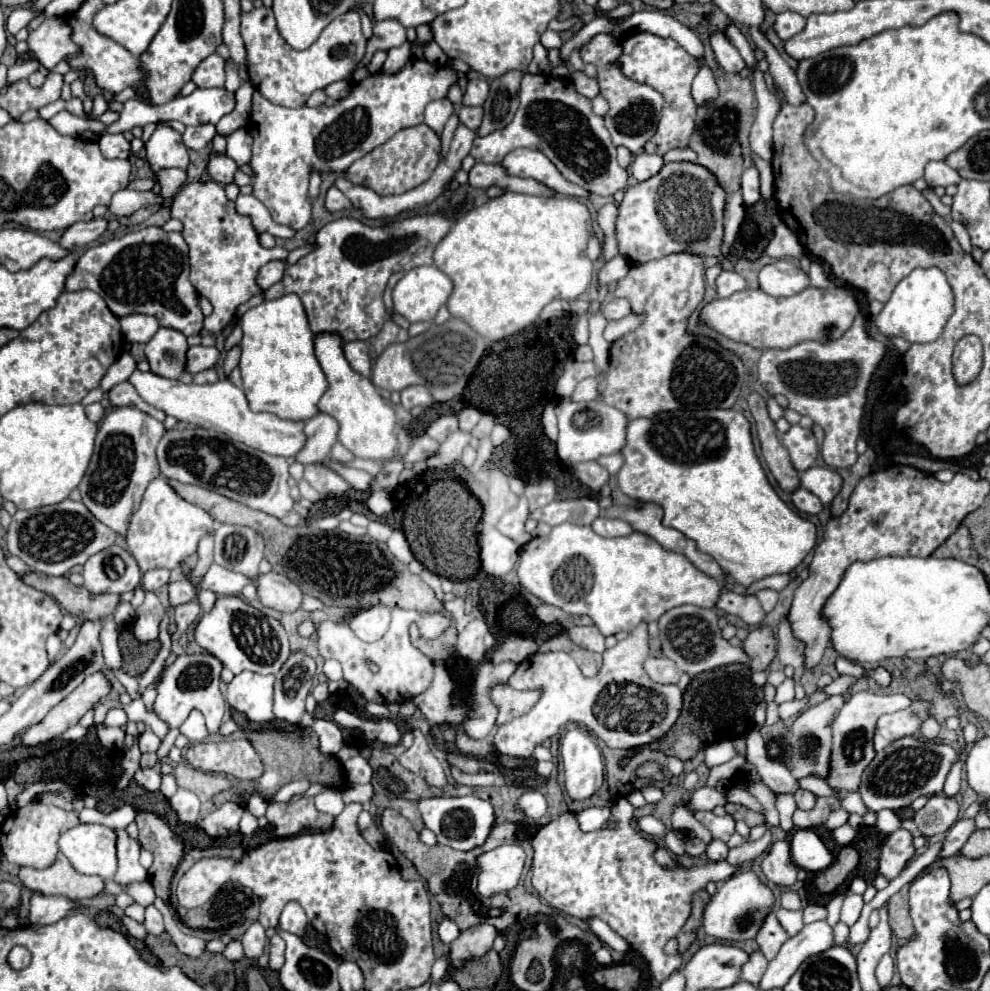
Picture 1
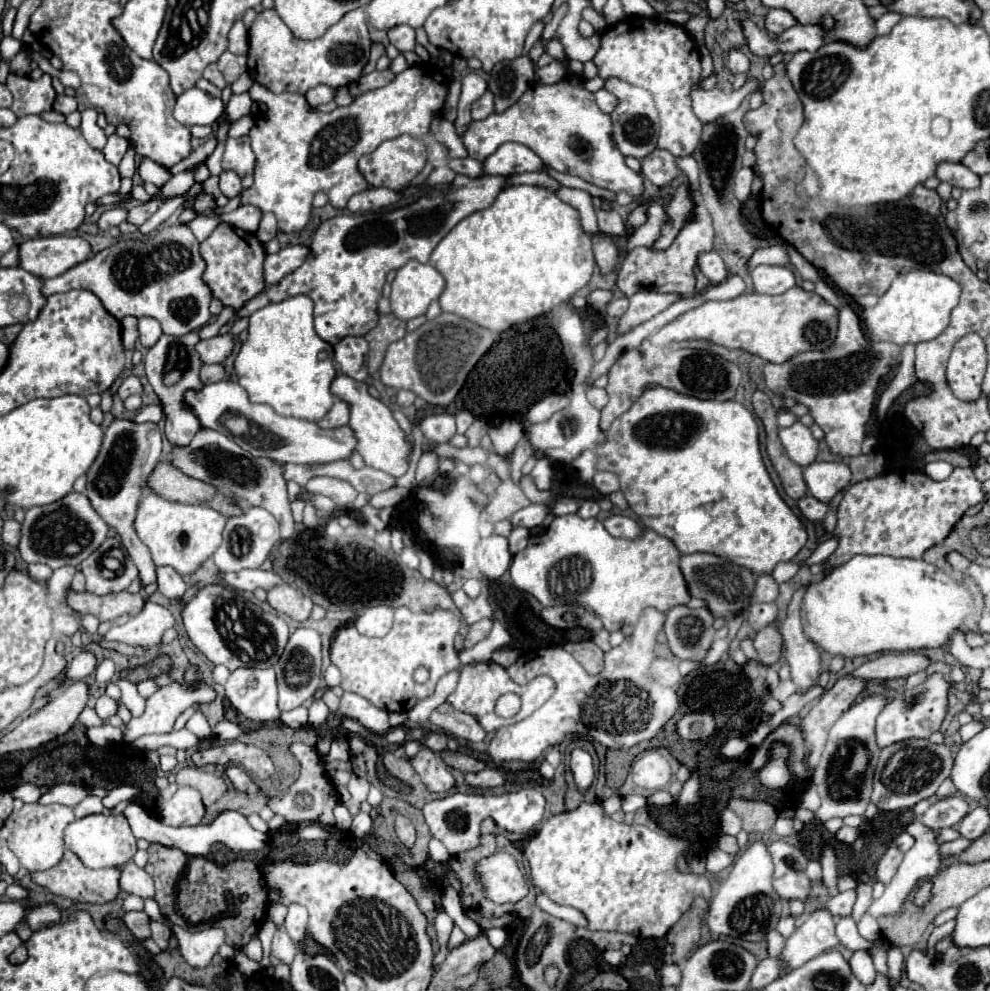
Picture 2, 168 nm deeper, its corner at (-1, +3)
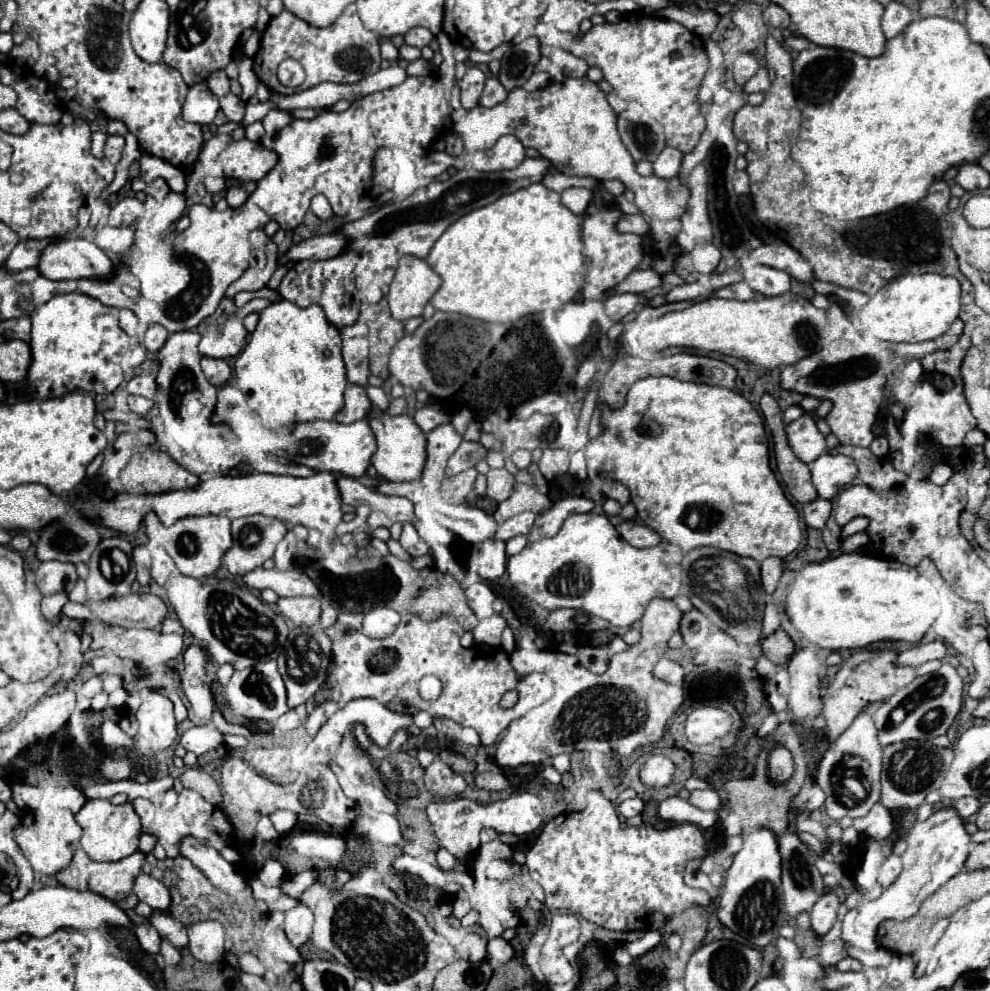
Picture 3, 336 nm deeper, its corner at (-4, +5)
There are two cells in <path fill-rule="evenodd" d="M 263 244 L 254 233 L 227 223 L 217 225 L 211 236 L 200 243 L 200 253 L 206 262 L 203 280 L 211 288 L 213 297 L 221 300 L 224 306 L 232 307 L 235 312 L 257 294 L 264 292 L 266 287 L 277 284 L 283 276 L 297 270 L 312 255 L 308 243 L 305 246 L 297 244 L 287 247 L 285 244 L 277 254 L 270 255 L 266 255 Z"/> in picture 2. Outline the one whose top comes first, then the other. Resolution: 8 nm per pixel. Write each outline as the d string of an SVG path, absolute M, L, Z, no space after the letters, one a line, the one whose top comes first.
M227 223L217 225L211 236L200 243L200 253L206 262L203 280L211 288L213 297L221 300L224 306L232 307L235 312L266 289L263 276L266 253L263 244L254 233Z
M305 243L305 246L297 244L297 246L287 247L285 244L277 254L266 255L263 268L266 287L277 284L283 276L297 270L311 255L312 252L308 243Z

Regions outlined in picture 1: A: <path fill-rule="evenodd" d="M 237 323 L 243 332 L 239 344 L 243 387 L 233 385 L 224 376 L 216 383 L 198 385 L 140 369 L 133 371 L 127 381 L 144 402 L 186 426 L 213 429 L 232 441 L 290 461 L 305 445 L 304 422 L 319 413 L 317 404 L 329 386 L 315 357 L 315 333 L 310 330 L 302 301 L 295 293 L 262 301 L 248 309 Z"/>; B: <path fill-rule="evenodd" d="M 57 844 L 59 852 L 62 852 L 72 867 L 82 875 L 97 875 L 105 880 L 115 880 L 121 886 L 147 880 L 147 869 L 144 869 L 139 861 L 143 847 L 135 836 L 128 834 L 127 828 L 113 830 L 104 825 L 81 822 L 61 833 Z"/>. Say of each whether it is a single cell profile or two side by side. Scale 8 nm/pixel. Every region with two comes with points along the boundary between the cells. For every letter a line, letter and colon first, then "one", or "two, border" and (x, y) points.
A: two, border (242, 387), (247, 403), (253, 410), (272, 412), (281, 418), (301, 420), (303, 422)
B: two, border (115, 830), (116, 869), (112, 877), (113, 879)

